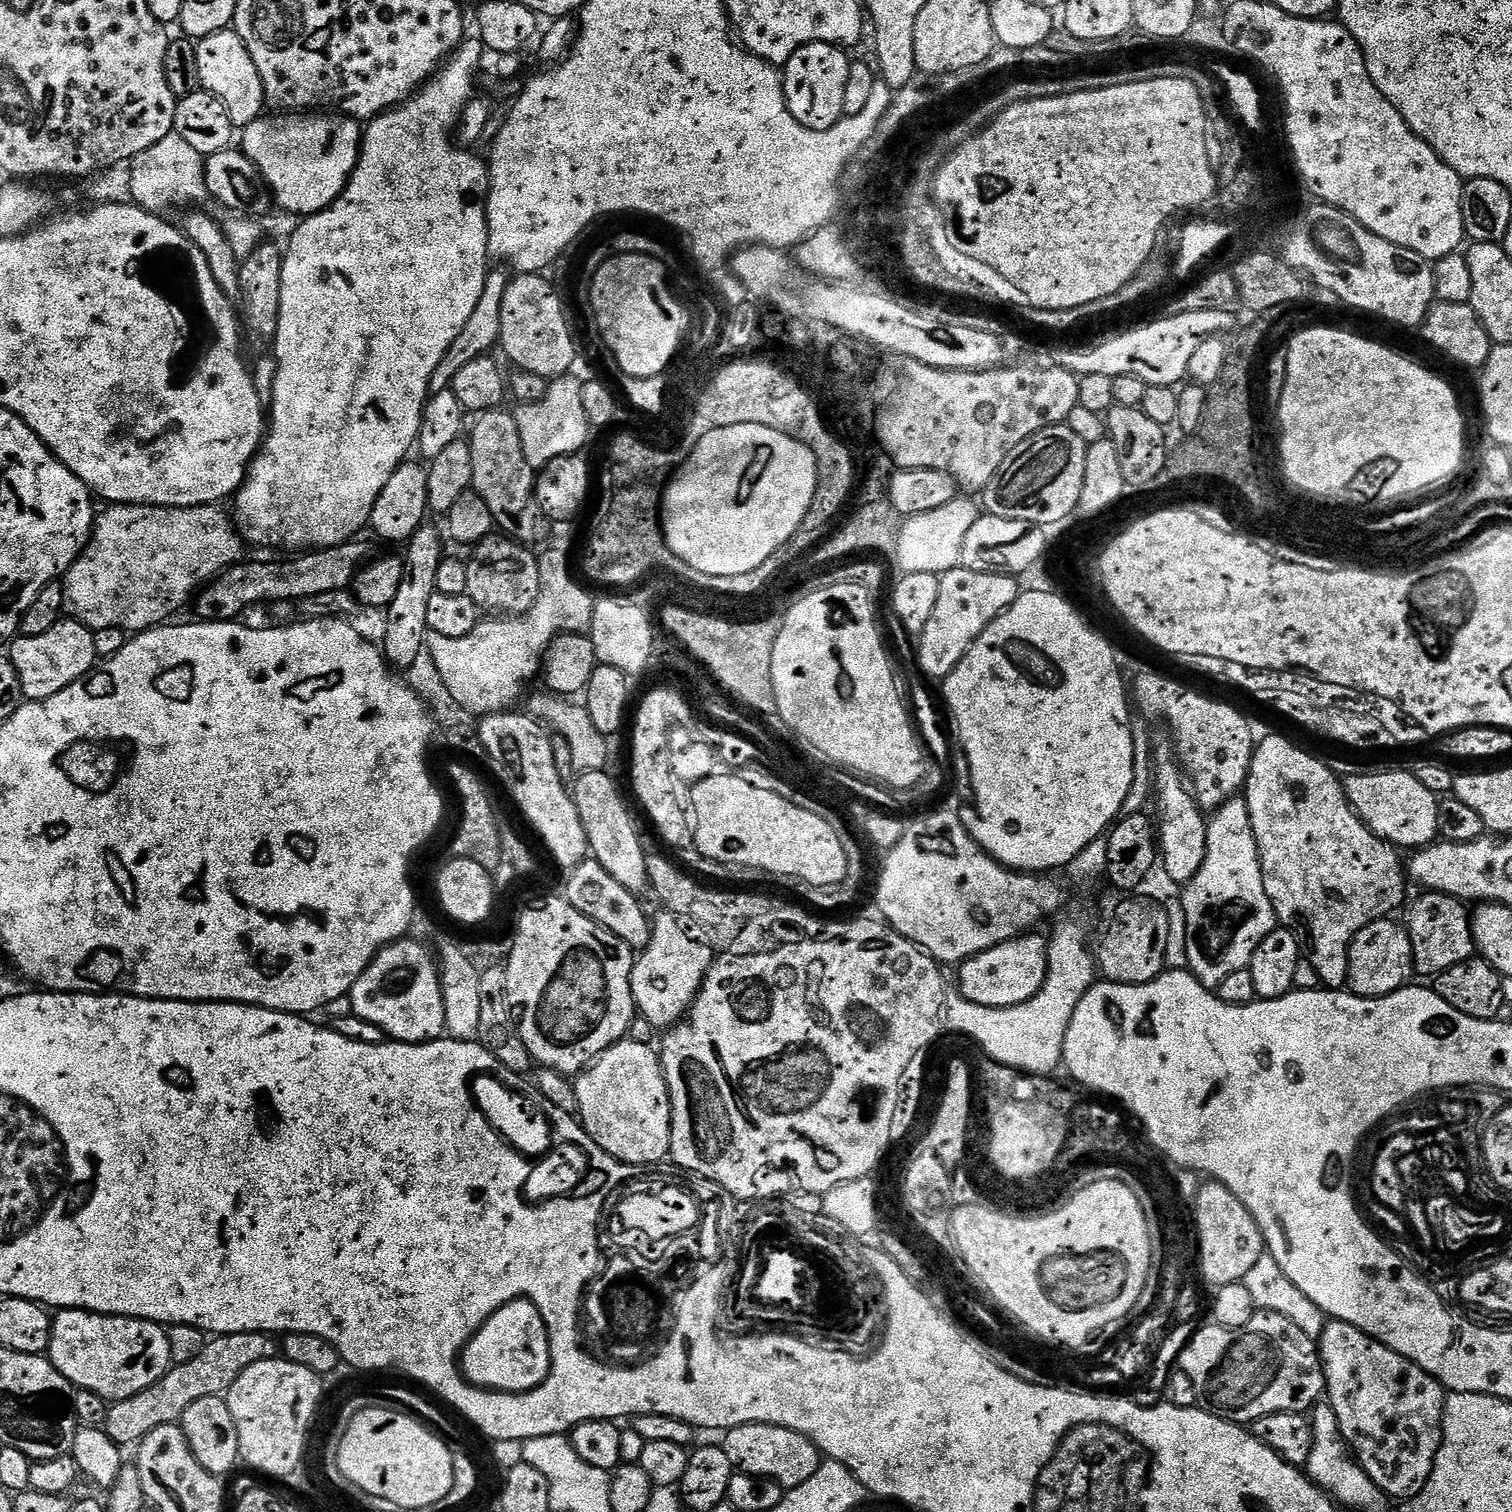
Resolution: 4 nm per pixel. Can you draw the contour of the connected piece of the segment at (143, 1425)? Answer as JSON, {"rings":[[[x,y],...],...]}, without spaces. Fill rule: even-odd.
{"rings":[[[243,1332],[242,1334],[226,1334],[225,1336],[212,1336],[198,1354],[198,1358],[190,1358],[190,1362],[177,1364],[168,1369],[154,1386],[142,1390],[125,1400],[117,1400],[108,1409],[108,1417],[103,1422],[103,1429],[115,1444],[121,1446],[139,1445],[150,1430],[158,1430],[158,1426],[166,1426],[180,1421],[182,1414],[198,1398],[211,1396],[224,1396],[230,1386],[254,1362],[274,1360],[278,1356],[278,1344],[267,1332]]]}

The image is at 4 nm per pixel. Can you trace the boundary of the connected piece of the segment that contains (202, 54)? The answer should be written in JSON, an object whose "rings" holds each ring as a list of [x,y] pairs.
{"rings":[[[235,30],[215,32],[196,44],[198,54],[198,78],[203,91],[214,94],[226,106],[233,129],[243,130],[259,120],[266,112],[264,83],[250,58],[250,50]]]}

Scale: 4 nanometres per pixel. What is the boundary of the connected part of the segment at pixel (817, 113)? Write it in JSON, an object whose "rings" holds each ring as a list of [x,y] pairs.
{"rings":[[[804,44],[788,59],[787,64],[783,65],[784,93],[788,109],[798,122],[802,122],[802,126],[814,131],[830,130],[844,116],[842,102],[846,95],[846,74],[849,63],[849,53],[834,44]]]}

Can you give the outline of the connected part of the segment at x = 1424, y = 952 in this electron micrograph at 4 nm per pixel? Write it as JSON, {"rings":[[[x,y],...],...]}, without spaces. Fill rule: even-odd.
{"rings":[[[1445,892],[1419,893],[1407,901],[1403,909],[1402,923],[1408,932],[1412,947],[1412,966],[1417,977],[1435,978],[1441,972],[1450,970],[1467,960],[1473,959],[1476,943],[1472,937],[1472,917],[1465,901],[1448,896]],[[1412,900],[1412,901],[1411,901]],[[1408,908],[1408,909],[1407,909]]]}

